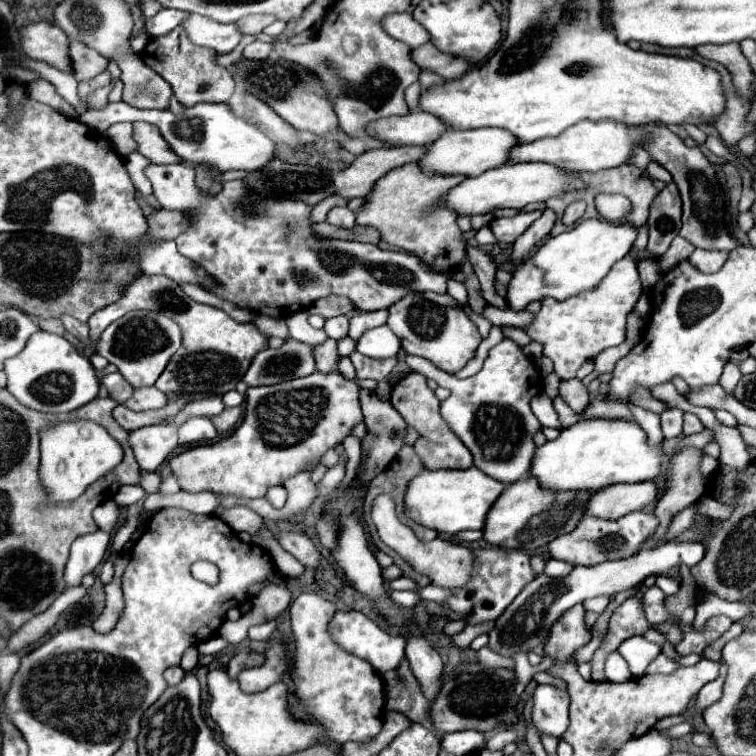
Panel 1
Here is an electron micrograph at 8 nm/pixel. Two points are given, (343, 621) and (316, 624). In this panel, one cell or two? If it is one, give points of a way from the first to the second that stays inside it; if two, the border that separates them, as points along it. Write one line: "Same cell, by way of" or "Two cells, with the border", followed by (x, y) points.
Two cells, with the border (339, 609), (335, 611), (332, 621), (328, 624), (327, 631), (338, 646), (343, 647), (350, 654), (368, 661), (370, 666), (381, 675)

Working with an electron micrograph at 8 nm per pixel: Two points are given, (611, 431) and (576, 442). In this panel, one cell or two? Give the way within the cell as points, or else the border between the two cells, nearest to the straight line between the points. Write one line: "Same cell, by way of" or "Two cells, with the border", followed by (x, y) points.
Same cell, by way of (581, 437)

